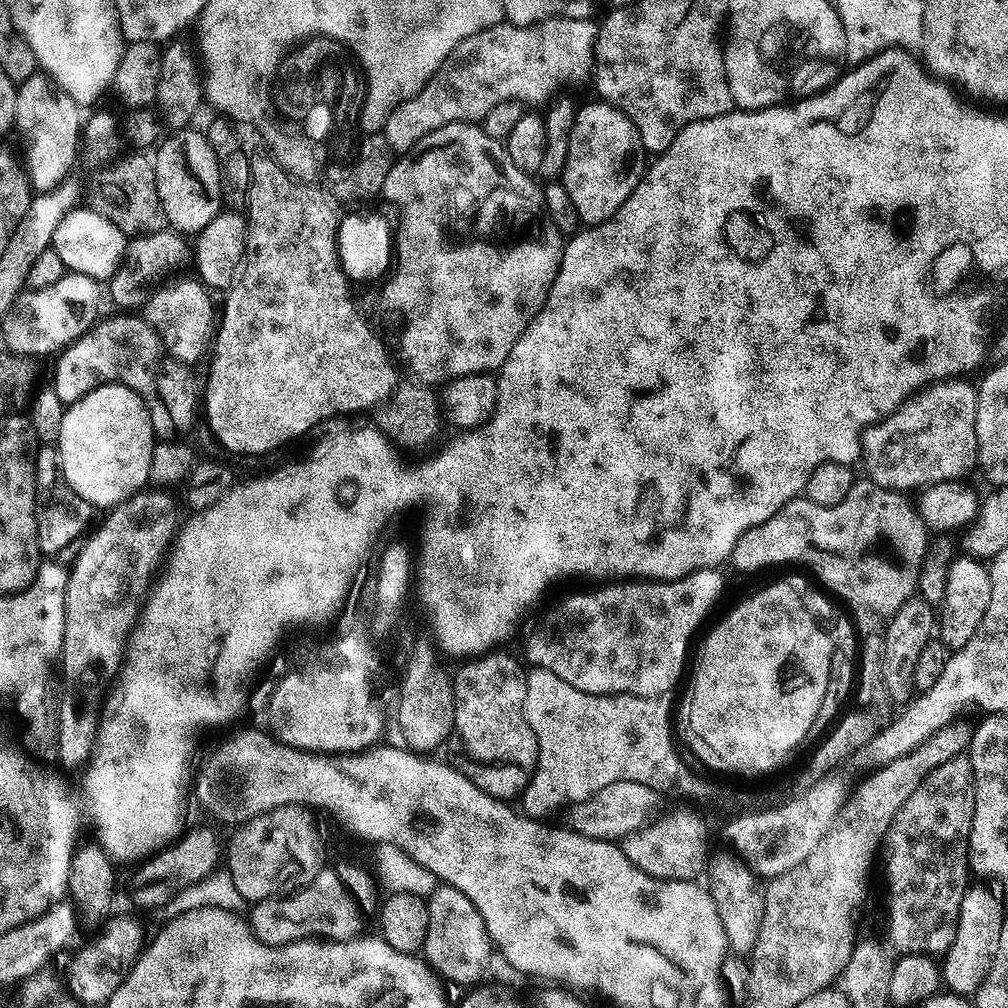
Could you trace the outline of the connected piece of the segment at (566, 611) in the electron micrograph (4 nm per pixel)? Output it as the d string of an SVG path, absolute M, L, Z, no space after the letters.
M703 568L677 580L649 580L647 582L608 582L596 586L593 592L576 592L568 596L548 617L525 646L529 665L558 674L562 682L570 682L586 694L599 696L668 696L671 688L684 672L688 643L696 627L708 616L716 599L724 592L723 571Z

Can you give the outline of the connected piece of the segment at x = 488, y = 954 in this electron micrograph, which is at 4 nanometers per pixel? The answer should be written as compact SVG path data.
M445 883L433 890L427 901L430 930L426 930L423 959L432 965L438 976L448 978L454 984L475 985L479 981L476 979L487 970L488 963L494 957L494 945L488 937L486 922L482 922L482 914L478 914L474 902L470 902L462 890Z

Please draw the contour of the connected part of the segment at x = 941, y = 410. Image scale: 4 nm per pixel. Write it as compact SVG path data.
M949 378L927 388L920 389L915 396L908 397L879 424L864 429L860 437L860 454L867 479L880 488L893 488L896 492L907 493L908 488L923 490L930 484L958 480L967 477L971 468L978 464L978 434L976 433L976 415L978 398L976 388L967 384L964 378Z

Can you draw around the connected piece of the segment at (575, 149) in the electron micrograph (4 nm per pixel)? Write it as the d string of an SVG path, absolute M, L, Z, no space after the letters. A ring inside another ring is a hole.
M581 103L577 107L576 121L570 130L570 150L566 150L566 166L558 177L584 226L610 219L622 202L630 198L646 167L644 143L634 122L610 103L595 103Z

